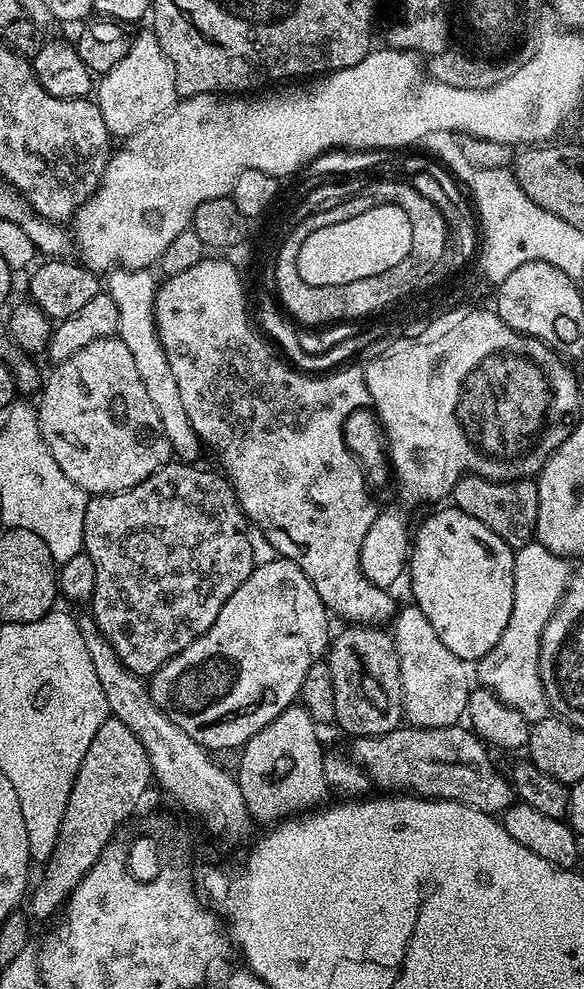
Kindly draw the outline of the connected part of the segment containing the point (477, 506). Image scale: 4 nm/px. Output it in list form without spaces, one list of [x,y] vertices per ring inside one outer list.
[[[469,474],[461,478],[450,493],[455,507],[461,508],[470,518],[478,518],[482,526],[494,530],[502,542],[515,550],[533,543],[538,518],[538,490],[536,480],[487,480],[485,476]]]

